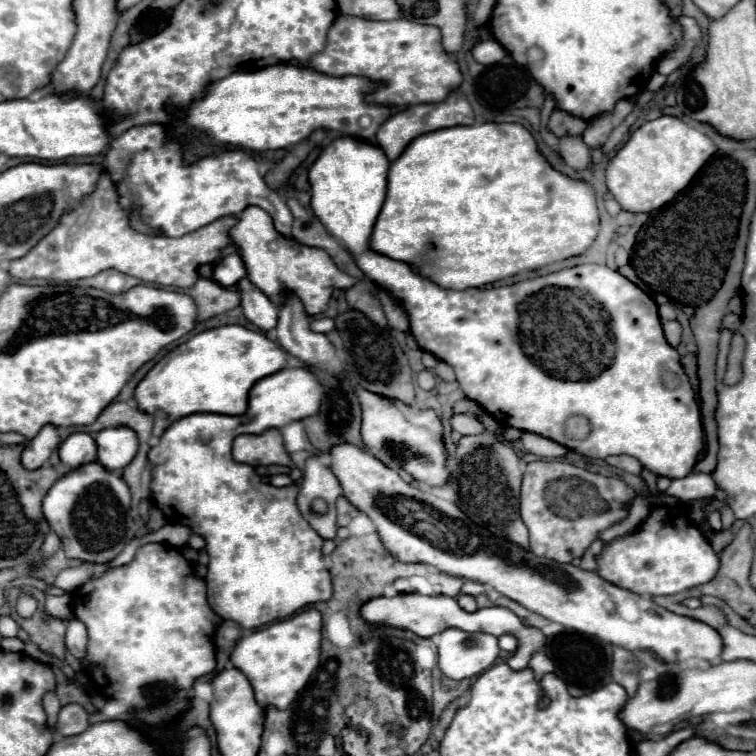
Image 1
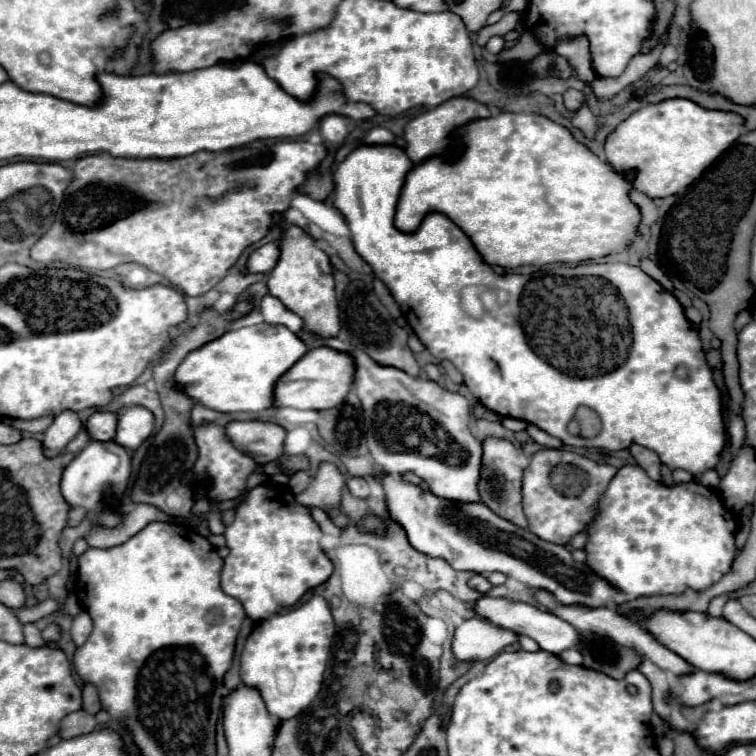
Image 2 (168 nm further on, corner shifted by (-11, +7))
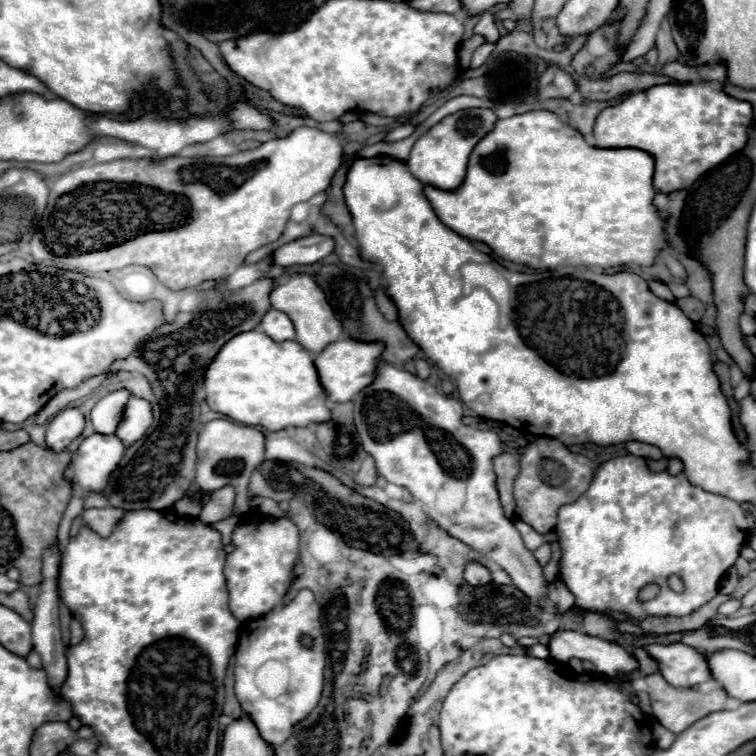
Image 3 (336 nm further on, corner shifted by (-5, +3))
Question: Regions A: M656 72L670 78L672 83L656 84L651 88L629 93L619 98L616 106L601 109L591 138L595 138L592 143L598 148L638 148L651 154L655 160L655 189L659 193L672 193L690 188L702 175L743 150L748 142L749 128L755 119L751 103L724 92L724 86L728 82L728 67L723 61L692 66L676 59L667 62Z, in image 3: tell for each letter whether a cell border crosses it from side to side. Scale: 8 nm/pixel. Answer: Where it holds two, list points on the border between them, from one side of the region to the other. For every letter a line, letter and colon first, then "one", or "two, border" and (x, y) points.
A: one

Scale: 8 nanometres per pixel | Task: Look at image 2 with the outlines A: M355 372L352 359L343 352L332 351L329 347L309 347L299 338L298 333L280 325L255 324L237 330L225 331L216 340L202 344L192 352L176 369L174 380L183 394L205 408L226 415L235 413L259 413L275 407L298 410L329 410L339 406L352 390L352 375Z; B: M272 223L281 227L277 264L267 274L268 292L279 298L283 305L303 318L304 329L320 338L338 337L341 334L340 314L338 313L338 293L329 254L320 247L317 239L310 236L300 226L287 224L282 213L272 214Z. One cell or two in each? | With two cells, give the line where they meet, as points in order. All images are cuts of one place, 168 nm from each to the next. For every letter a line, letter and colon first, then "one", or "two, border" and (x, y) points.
A: two, border (310, 347), (274, 383), (272, 392), (273, 406)
B: one

